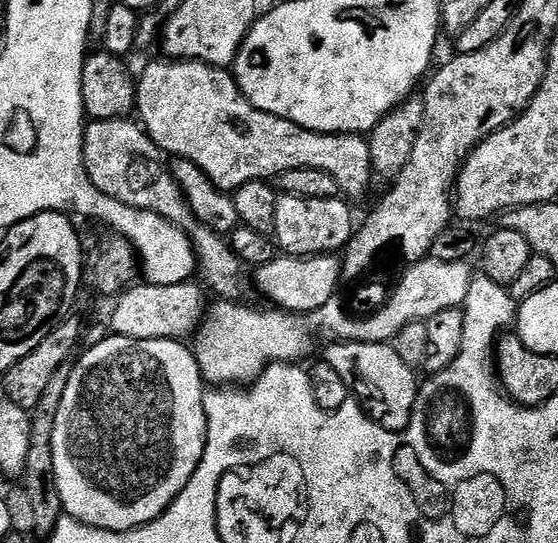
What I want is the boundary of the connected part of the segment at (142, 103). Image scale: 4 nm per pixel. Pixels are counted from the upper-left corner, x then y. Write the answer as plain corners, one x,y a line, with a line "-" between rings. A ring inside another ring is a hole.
161,59
162,60
156,61
155,64
148,65
147,68
143,70
142,76
140,72
140,75
137,77
137,119
140,121
142,127
145,128
146,133
157,142
158,147
161,148
163,152
179,160
191,160
192,162
196,162
196,166
200,166
200,170
204,170
204,174
208,174
208,178
212,178
214,185
222,192
233,194
238,191
240,186
244,186
248,182
256,182
257,180
269,181
275,176
284,174
284,170
300,170
301,168
324,170
328,174
332,174
332,178
336,178
336,182
338,183
339,193
345,194
347,197
362,196
369,190
370,172
372,176
372,161
370,158
370,142
365,135
355,134
353,132
313,132
307,128
301,128
293,124
290,120
285,120
279,116
273,116
264,110
260,110
256,106
252,106
252,102
248,102
246,95
239,90
233,75
225,68
213,68
211,64
201,64
198,60

